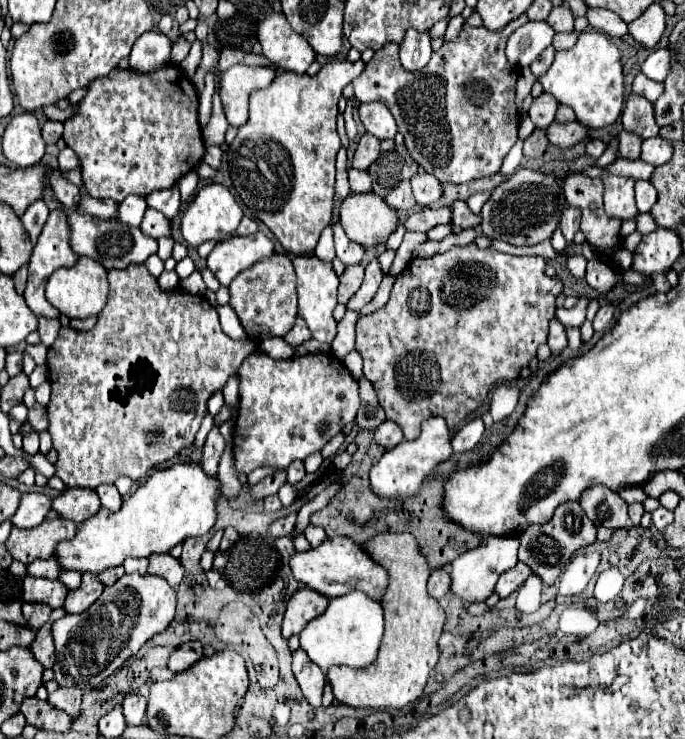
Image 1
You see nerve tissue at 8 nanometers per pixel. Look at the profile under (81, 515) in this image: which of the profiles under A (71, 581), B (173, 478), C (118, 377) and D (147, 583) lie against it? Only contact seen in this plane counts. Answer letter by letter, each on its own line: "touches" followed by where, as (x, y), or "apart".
A: apart
B: touches (90, 517)
C: touches (81, 488)
D: apart

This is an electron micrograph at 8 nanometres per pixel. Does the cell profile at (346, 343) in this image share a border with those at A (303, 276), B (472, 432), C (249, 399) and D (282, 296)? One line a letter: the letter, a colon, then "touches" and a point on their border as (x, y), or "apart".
A: touches (336, 333)
B: apart
C: touches (336, 357)
D: apart

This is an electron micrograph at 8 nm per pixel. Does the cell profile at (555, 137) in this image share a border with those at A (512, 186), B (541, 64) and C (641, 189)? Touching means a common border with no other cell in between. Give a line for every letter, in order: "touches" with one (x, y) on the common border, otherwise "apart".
A: apart
B: apart
C: apart

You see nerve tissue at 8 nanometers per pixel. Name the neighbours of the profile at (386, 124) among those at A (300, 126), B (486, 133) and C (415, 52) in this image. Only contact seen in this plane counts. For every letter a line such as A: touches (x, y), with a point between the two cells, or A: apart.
A: apart
B: touches (387, 108)
C: apart

